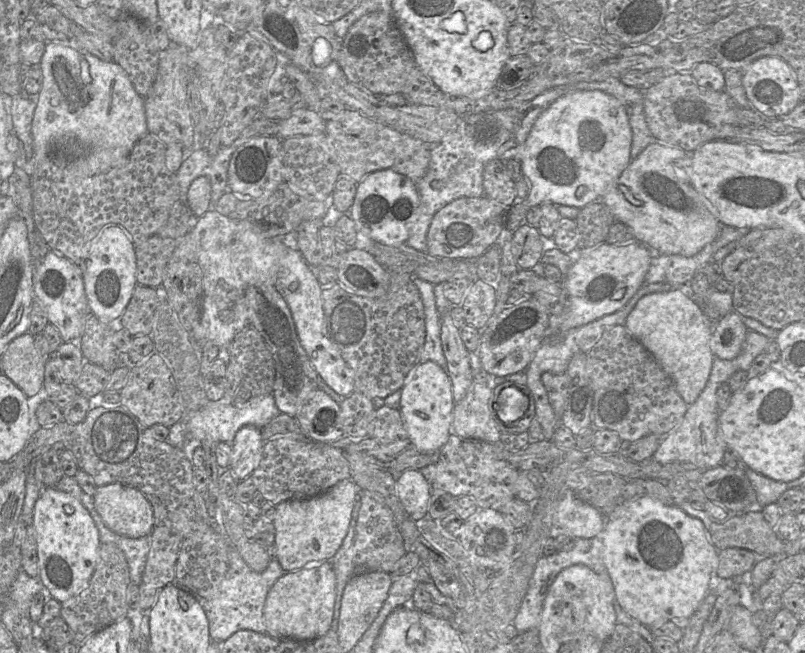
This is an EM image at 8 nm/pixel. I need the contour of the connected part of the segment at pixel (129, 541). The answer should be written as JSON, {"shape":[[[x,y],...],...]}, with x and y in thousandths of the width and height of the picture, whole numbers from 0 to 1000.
{"shape":[[[125,792],[114,793],[123,812],[125,832],[142,832],[153,844],[160,868],[163,894],[174,896],[188,836],[188,819],[173,824],[153,821],[135,810]]]}

